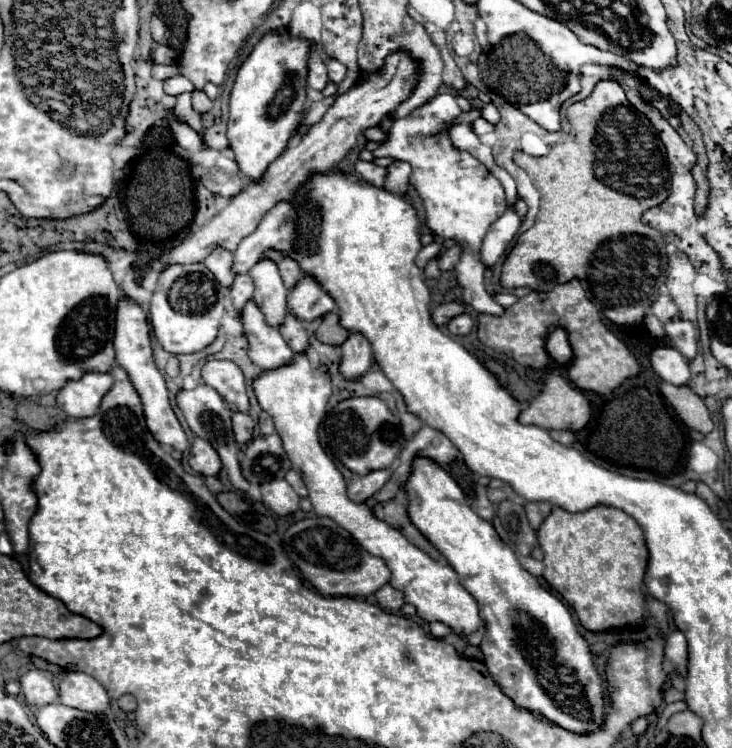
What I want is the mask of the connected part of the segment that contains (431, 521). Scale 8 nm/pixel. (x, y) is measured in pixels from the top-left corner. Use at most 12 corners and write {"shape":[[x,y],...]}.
{"shape":[[415,460],[419,532],[485,622],[517,706],[571,732],[603,686],[569,608],[519,564],[449,472]]}

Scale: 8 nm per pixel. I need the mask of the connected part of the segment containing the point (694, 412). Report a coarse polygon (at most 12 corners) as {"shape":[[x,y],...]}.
{"shape":[[661,380],[661,392],[689,428],[703,434],[713,420],[689,386]]}

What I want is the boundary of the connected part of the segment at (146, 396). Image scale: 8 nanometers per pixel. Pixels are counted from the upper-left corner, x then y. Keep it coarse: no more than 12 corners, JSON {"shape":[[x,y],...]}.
{"shape":[[119,300],[117,364],[141,394],[159,444],[185,452],[165,378],[151,356],[145,312]]}

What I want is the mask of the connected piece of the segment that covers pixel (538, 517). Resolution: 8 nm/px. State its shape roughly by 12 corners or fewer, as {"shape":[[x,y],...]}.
{"shape":[[527,502],[525,512],[529,524],[539,528],[551,512],[547,502]]}

